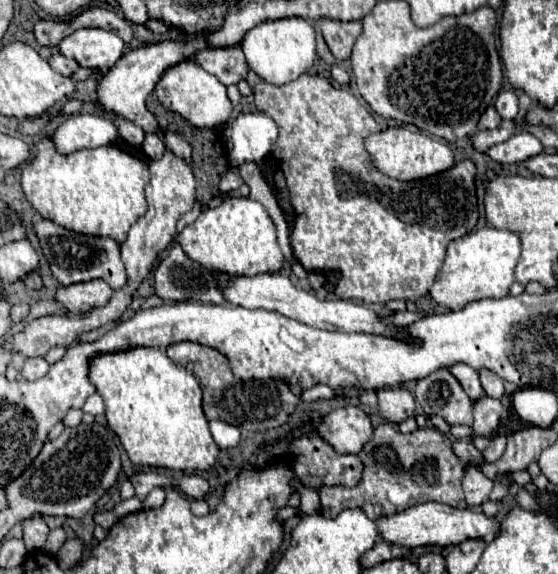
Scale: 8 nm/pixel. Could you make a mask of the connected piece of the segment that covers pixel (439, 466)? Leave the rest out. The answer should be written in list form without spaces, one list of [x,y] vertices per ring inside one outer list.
[[[378,424],[372,438],[358,452],[364,472],[354,488],[320,486],[322,516],[336,518],[346,508],[360,508],[368,518],[390,516],[420,502],[442,502],[454,508],[466,508],[460,480],[466,462],[462,462],[450,448],[450,440],[434,426],[416,428],[412,434],[402,434],[390,424]]]

